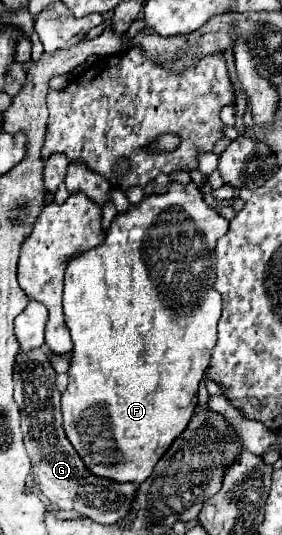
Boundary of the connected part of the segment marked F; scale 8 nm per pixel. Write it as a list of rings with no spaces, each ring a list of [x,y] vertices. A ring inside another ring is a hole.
[[[191,180],[189,184],[177,184],[171,182],[169,190],[163,194],[149,194],[143,196],[143,200],[139,204],[129,204],[127,212],[119,212],[111,226],[105,230],[105,240],[91,250],[85,250],[77,256],[73,256],[67,264],[65,270],[65,292],[63,292],[63,312],[65,312],[65,322],[71,330],[71,338],[73,338],[73,350],[71,350],[71,366],[69,366],[69,384],[67,390],[61,394],[61,406],[63,406],[63,426],[65,426],[65,434],[69,438],[69,442],[73,444],[73,448],[79,452],[81,460],[85,462],[85,466],[89,468],[89,472],[101,476],[101,478],[109,478],[115,482],[135,482],[141,484],[153,470],[153,466],[157,464],[157,460],[167,452],[167,448],[171,446],[171,442],[185,430],[185,426],[189,424],[189,418],[193,416],[193,410],[197,406],[197,388],[201,382],[201,376],[205,372],[205,368],[209,366],[211,360],[211,350],[217,342],[217,320],[221,316],[221,296],[213,290],[213,264],[215,264],[215,242],[227,232],[229,220],[223,218],[215,208],[211,208],[205,202],[205,196],[201,192],[201,188]],[[163,276],[187,276],[187,306],[185,304],[177,304],[171,296],[167,296],[161,290],[163,284]]]

